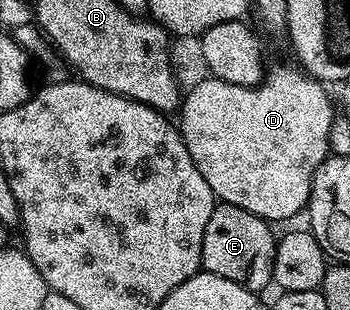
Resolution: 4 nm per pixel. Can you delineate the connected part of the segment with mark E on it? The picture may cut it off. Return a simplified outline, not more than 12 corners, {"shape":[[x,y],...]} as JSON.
{"shape":[[229,202],[202,236],[207,273],[264,292],[277,235]]}

